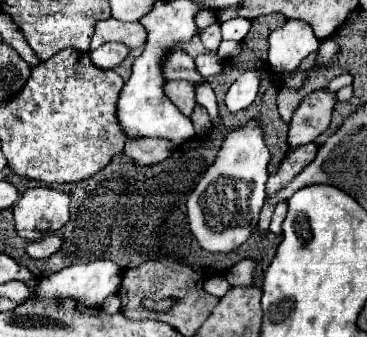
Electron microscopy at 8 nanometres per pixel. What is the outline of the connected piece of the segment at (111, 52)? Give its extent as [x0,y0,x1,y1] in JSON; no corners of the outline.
[90,43,130,69]

